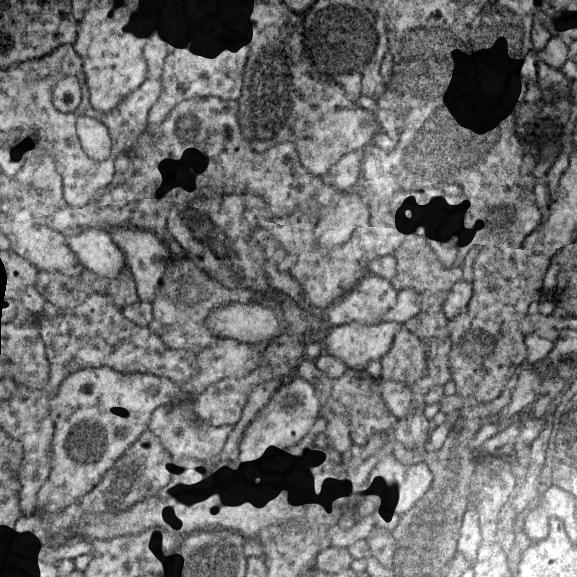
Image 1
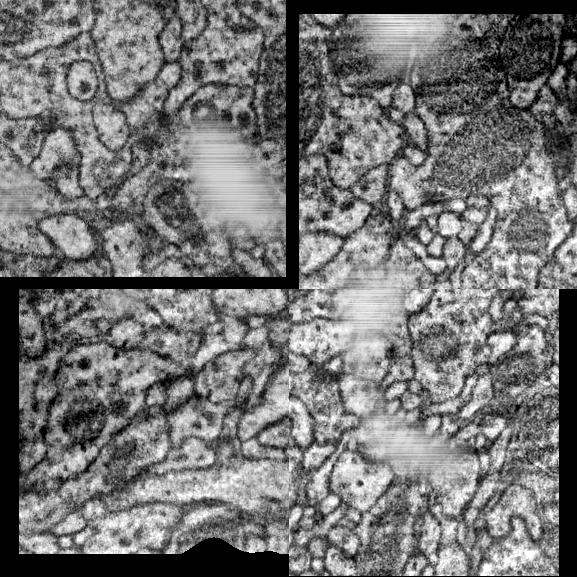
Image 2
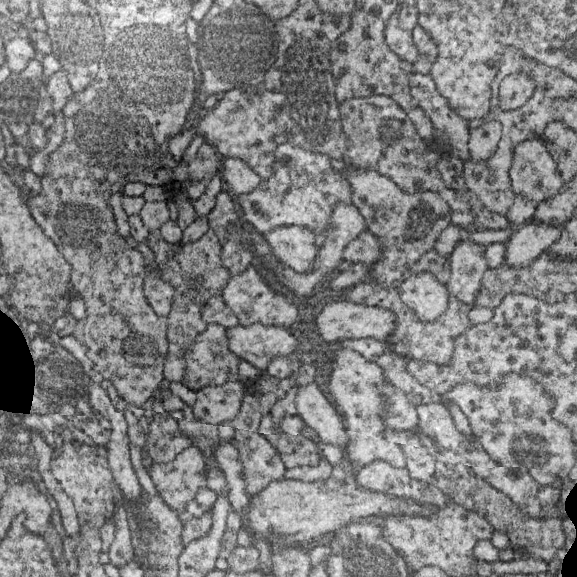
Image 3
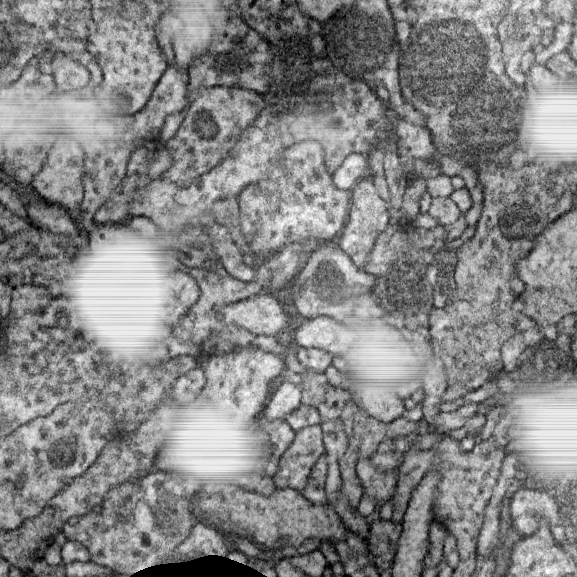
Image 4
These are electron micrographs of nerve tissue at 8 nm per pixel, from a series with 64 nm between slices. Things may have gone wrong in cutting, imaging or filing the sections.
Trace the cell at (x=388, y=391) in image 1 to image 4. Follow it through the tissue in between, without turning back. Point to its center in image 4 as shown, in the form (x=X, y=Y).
(x=380, y=401)

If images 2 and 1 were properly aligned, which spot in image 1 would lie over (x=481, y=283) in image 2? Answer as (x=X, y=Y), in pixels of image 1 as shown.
(x=491, y=270)

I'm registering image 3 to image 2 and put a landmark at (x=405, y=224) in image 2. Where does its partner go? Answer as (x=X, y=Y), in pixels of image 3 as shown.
(x=201, y=215)

